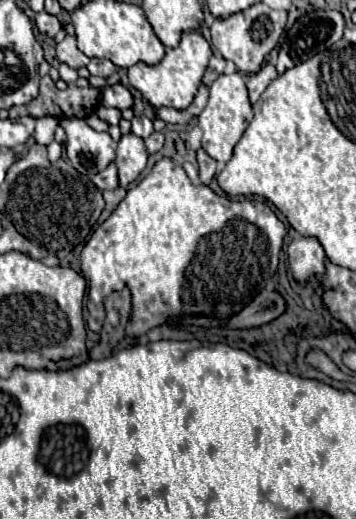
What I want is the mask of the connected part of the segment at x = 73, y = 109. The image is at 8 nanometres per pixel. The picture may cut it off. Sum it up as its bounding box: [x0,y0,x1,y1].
[38,75,98,119]

